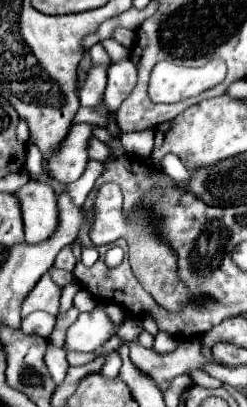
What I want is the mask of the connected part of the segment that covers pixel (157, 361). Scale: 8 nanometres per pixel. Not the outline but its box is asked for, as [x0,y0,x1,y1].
[129,337,205,391]

